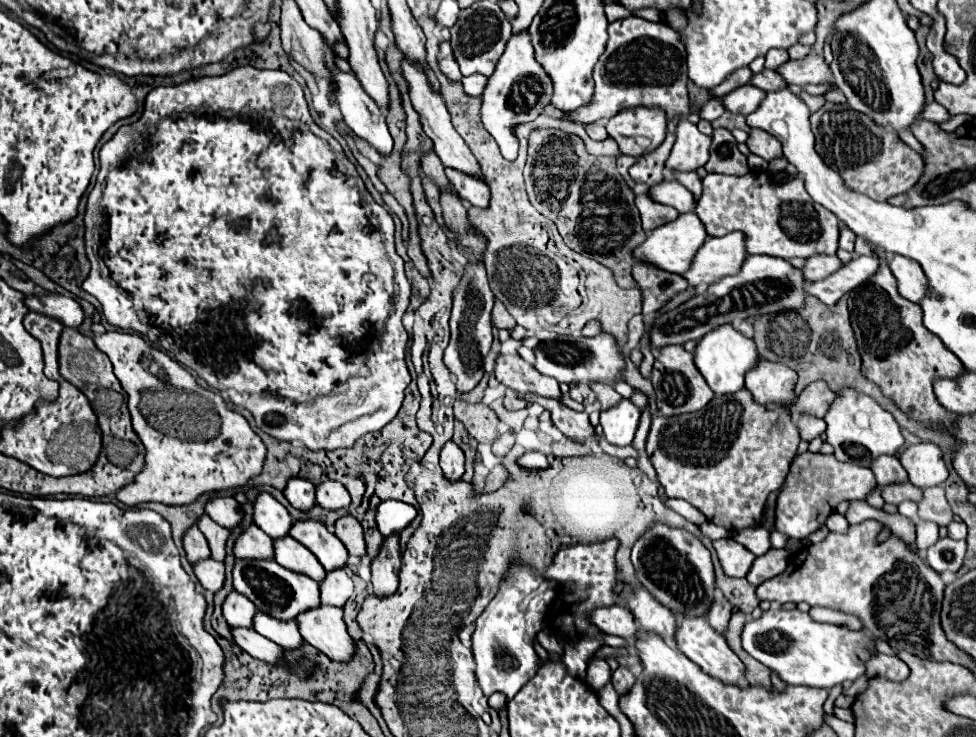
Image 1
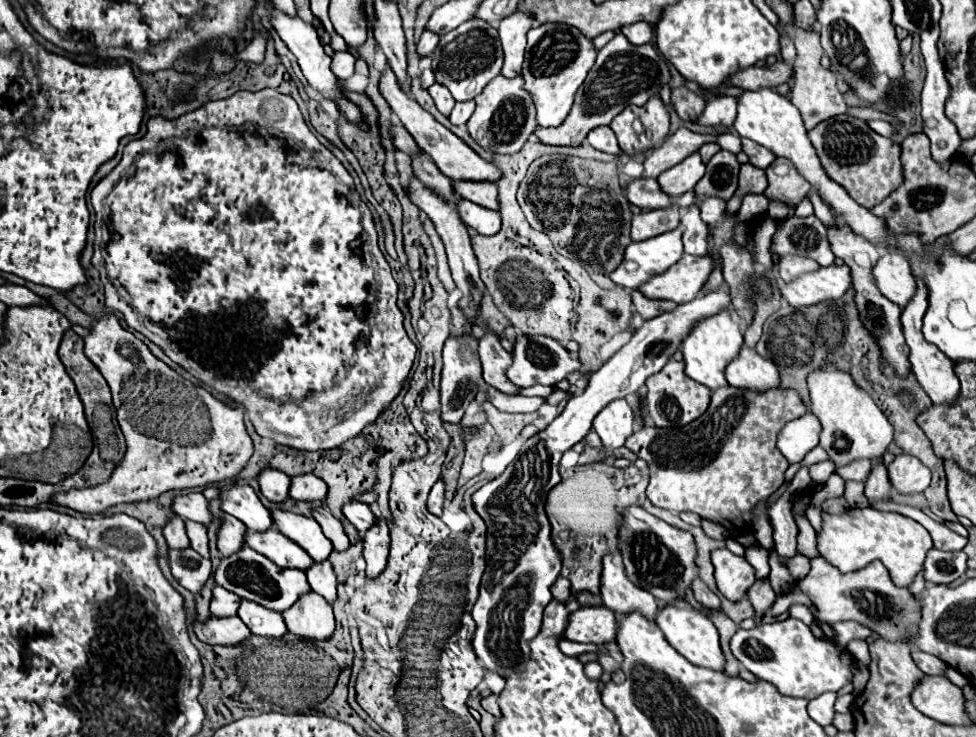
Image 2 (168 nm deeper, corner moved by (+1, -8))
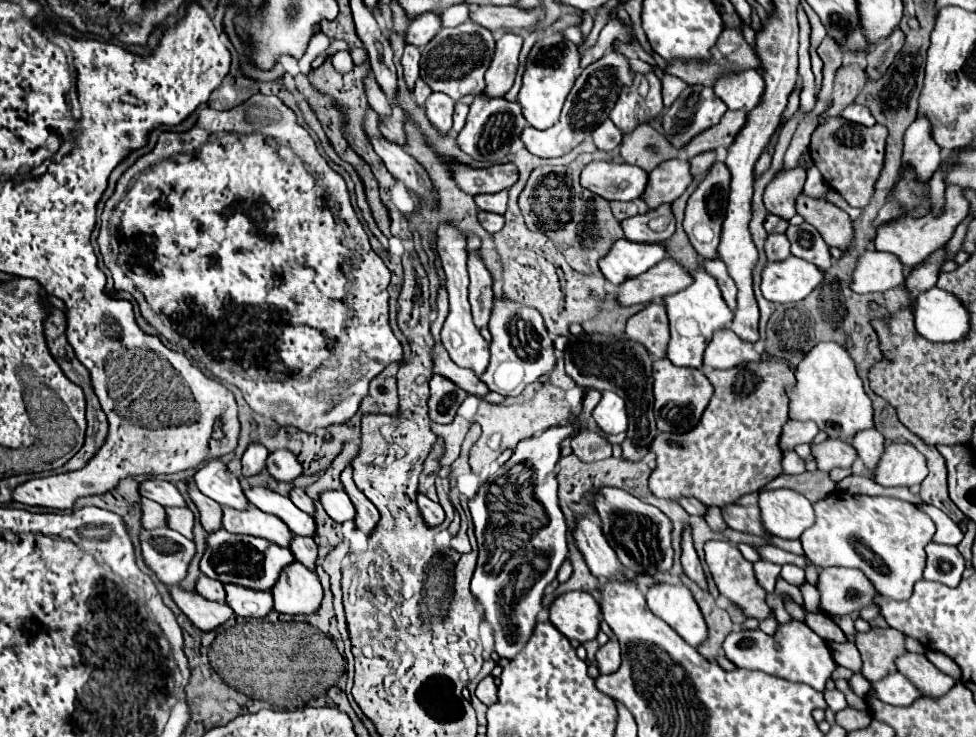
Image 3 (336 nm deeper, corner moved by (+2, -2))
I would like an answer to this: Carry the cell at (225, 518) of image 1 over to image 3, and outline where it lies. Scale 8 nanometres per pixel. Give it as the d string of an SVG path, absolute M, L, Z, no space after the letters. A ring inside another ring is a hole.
M150 478L140 482L140 494L158 502L160 506L186 506L182 494L176 490L174 484L158 478Z

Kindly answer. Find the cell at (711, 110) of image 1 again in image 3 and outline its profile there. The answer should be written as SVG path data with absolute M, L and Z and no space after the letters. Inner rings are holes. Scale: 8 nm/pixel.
M664 74L662 78L662 90L664 90L664 106L670 108L672 102L680 96L682 90L686 90L688 84L686 82L680 82L676 76L670 76L670 74Z

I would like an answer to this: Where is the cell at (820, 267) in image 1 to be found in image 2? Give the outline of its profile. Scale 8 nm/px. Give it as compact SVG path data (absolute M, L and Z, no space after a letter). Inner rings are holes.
M783 256L779 260L779 274L785 282L791 282L791 280L799 278L801 274L815 272L817 268L819 268L819 264L815 264L815 260L803 258L803 256Z

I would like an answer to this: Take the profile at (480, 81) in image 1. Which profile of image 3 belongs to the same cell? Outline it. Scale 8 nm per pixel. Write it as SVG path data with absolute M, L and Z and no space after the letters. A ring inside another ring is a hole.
M456 102L456 106L454 106L454 114L452 114L452 118L454 118L452 134L460 134L462 126L466 124L466 116L468 116L468 106L462 104L462 102Z

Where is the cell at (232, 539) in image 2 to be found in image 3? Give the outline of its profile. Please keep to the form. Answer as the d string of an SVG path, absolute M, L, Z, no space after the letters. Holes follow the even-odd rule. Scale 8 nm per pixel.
M188 478L186 484L188 484L188 496L190 496L190 500L192 500L192 502L196 504L196 508L200 510L200 522L202 522L204 530L206 530L206 532L218 530L218 528L222 526L222 508L220 508L220 504L214 502L214 500L210 500L210 498L206 498L206 496L194 486L194 480L192 480L192 478Z

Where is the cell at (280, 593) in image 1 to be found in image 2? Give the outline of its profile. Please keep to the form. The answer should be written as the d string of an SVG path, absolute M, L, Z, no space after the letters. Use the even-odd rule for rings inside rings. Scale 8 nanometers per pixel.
M247 546L241 552L221 560L219 568L215 570L215 582L225 590L241 596L243 600L251 600L275 612L285 612L287 608L291 608L291 604L295 604L295 600L299 600L299 596L311 592L305 572L295 568L287 568L287 570L279 568L271 560L267 560L265 556L261 556L259 552Z

